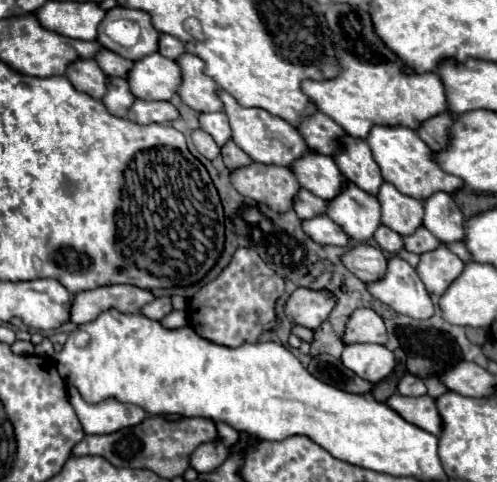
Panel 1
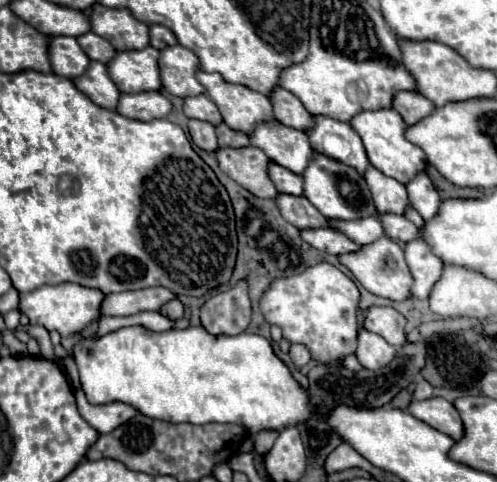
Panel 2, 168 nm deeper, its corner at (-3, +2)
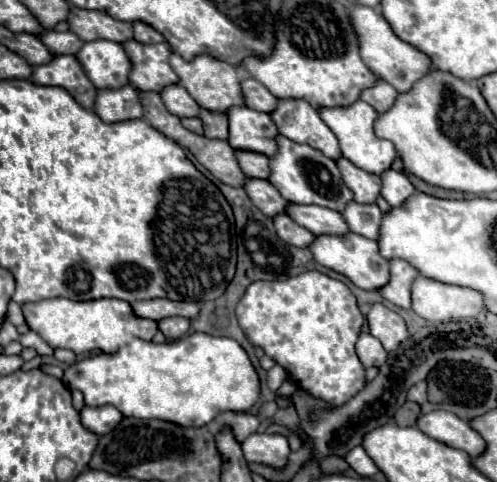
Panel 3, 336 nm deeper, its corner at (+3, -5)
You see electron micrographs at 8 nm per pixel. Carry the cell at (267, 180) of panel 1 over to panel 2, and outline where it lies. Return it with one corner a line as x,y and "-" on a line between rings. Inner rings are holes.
219,147
215,159
223,173
245,187
255,197
273,199
277,195
275,185
267,175
267,155
257,147

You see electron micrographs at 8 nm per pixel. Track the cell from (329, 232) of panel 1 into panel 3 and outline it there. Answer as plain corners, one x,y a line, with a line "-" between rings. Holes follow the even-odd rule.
247,180
245,192
249,194
251,202
269,218
275,218
279,214
287,214
289,202
273,188
267,180

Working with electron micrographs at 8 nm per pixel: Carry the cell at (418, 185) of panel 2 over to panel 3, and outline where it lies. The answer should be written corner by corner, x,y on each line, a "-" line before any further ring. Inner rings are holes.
389,170
381,176
383,180
383,186
381,186
381,196
391,204
391,206
403,206
409,196
415,194
415,188
413,184
409,182
407,174
403,172
395,172
395,170

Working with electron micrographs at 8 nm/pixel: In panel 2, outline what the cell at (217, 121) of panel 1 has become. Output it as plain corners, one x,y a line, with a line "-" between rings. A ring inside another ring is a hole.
195,95
195,97
185,97
183,99
183,113
193,119
209,121
213,125
221,123
221,113
215,107
215,103
207,95

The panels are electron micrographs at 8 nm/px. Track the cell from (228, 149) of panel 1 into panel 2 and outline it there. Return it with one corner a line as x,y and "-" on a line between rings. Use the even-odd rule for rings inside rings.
219,123
215,127
215,131
217,131
217,139
219,139
221,147
247,147
249,145
249,139
245,133
239,133
239,131
227,127
225,123

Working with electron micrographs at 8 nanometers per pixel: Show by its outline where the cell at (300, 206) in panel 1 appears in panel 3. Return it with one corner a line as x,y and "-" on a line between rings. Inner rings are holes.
237,152
237,160
241,164
241,170
245,172
245,176
249,178
261,178
261,180
269,180
269,158
261,156
257,152

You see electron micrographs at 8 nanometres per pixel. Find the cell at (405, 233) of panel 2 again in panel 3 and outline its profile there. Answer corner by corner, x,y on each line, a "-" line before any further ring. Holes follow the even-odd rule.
349,204
343,212
345,222
349,224
349,230
355,234
361,234
365,238
377,240
379,238
379,228
383,220
383,212
379,210
377,204

